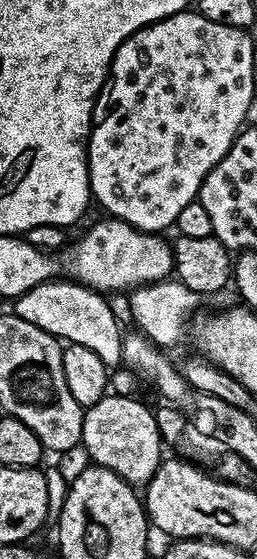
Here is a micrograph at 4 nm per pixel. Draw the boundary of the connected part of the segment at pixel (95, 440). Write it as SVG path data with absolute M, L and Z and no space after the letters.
M106 395L84 413L82 448L88 451L89 461L114 470L128 484L147 485L162 463L160 446L162 439L153 409L132 396Z

